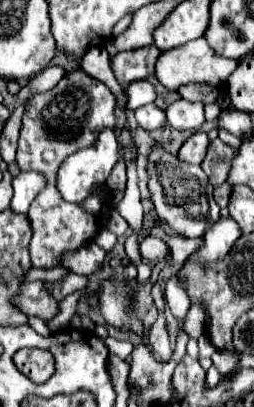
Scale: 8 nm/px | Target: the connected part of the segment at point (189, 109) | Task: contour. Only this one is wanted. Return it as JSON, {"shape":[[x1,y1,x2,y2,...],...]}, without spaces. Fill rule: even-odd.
{"shape":[[180,98,166,108,166,116,176,130,200,130,204,124,204,104]]}

